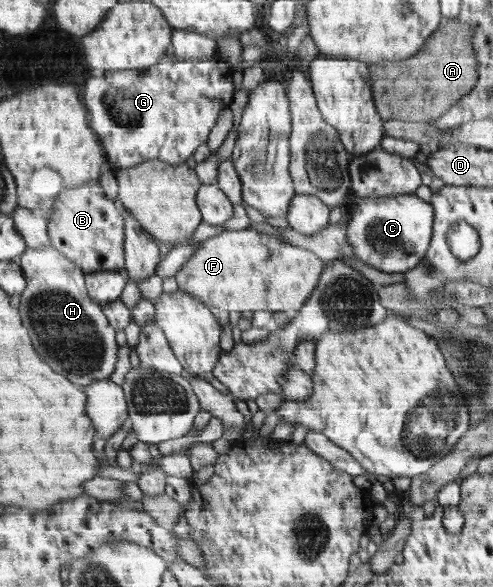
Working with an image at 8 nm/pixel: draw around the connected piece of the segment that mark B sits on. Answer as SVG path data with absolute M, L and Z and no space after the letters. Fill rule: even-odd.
M97 180L78 189L62 191L54 203L54 213L48 221L52 245L68 259L78 264L85 273L121 271L126 265L126 220L118 202L106 197Z

